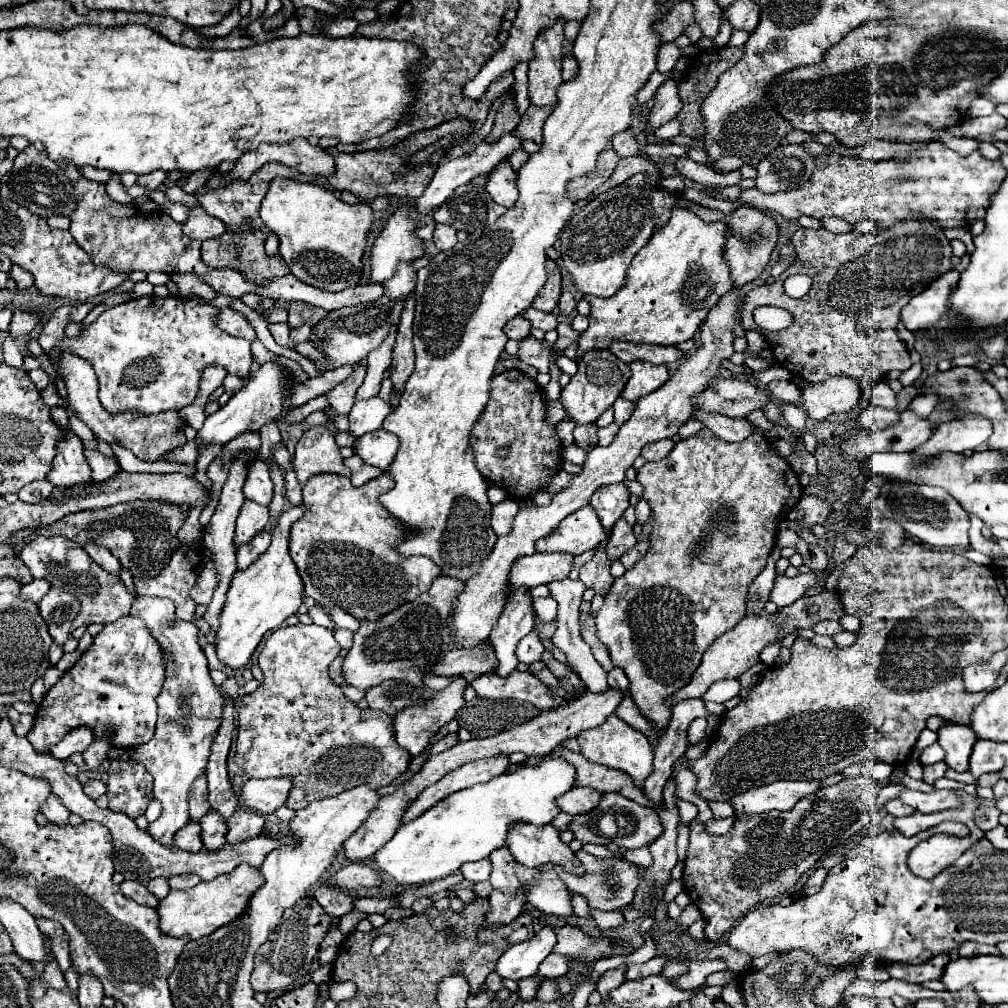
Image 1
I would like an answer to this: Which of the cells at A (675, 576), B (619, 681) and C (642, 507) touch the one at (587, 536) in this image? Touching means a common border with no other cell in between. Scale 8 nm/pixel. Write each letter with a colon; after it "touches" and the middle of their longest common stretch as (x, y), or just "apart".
A: apart
B: apart
C: apart

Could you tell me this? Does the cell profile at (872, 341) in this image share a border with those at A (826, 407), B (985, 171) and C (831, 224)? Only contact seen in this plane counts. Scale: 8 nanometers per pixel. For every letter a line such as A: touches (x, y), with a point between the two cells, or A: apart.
A: touches (843, 376)
B: touches (915, 219)
C: touches (836, 232)

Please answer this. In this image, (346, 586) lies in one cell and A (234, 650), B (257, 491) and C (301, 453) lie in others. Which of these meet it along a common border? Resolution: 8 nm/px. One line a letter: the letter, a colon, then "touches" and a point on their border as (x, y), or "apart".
A: touches (290, 554)
B: apart
C: touches (325, 473)

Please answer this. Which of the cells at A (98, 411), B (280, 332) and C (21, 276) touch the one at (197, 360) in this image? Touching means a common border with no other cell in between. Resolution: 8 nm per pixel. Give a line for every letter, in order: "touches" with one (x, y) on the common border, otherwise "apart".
A: touches (98, 388)
B: apart
C: apart

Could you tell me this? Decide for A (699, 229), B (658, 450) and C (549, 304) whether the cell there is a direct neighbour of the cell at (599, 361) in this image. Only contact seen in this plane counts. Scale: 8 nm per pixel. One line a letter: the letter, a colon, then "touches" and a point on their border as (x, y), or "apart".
A: touches (592, 350)
B: apart
C: apart

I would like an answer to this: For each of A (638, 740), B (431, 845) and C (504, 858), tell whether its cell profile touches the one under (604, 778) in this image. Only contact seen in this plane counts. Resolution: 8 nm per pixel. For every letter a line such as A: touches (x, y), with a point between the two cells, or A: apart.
A: touches (612, 767)
B: touches (568, 763)
C: apart

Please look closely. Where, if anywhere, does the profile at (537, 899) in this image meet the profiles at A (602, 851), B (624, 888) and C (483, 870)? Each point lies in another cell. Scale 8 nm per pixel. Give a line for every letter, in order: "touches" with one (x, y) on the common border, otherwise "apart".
A: apart
B: touches (556, 876)
C: apart

